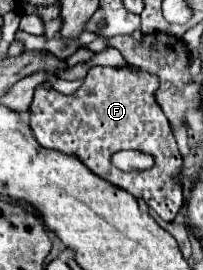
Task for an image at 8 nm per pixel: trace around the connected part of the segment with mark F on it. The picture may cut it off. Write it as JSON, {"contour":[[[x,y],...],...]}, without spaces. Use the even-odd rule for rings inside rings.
{"contour":[[[92,66],[82,86],[70,96],[38,86],[30,104],[30,128],[44,148],[76,156],[96,176],[144,200],[160,218],[170,222],[182,206],[182,156],[170,122],[154,98],[156,90],[158,78],[144,70],[134,74],[128,68]],[[118,150],[152,154],[156,164],[142,172],[122,172],[110,162],[110,156]]]}

